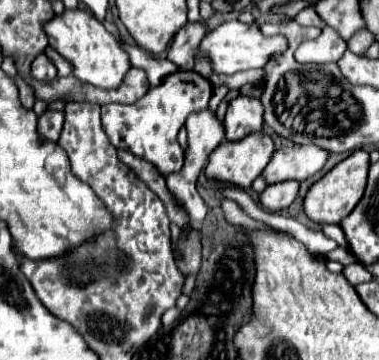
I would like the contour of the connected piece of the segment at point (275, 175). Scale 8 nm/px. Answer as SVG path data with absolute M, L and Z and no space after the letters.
M289 145L275 149L271 161L263 169L261 177L267 185L281 183L287 179L303 181L315 175L327 161L329 153L325 149L317 149L315 145Z

